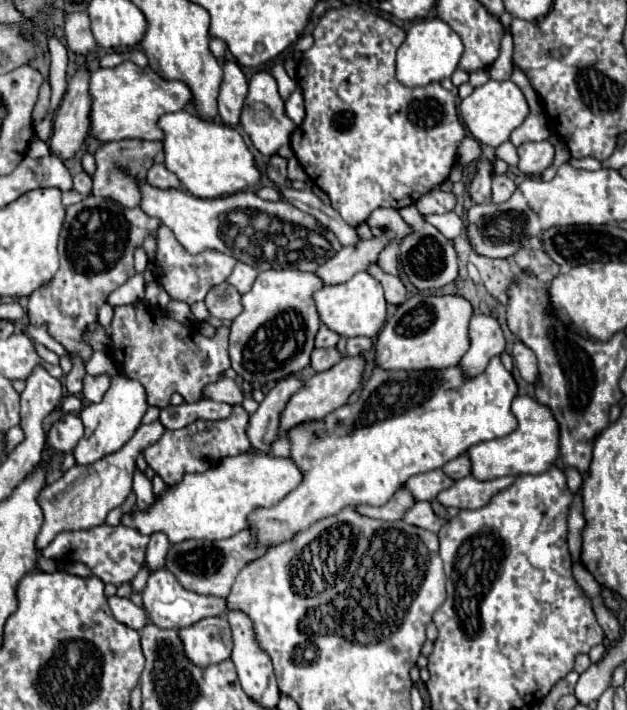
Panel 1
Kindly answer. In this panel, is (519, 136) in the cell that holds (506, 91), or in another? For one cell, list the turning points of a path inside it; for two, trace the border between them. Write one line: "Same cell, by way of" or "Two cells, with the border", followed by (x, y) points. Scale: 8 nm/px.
Two cells, with the border (509, 140), (511, 133), (518, 126), (521, 126), (529, 116), (528, 100), (524, 92), (510, 79)

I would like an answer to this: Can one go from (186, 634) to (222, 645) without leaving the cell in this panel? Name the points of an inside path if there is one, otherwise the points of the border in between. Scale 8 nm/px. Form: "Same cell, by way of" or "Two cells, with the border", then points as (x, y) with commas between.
Same cell, by way of (200, 636), (214, 647)

